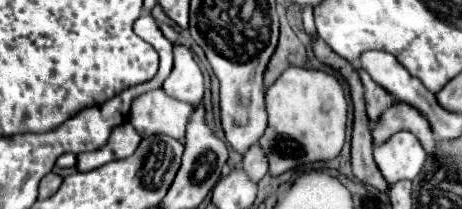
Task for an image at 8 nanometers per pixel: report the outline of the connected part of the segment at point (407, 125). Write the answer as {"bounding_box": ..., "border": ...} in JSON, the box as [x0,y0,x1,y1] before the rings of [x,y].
{"bounding_box":[373,102,435,152],"border":[[[397,102],[381,114],[381,124],[377,124],[377,128],[373,128],[373,142],[383,144],[385,138],[389,138],[389,136],[393,136],[393,132],[401,132],[401,130],[415,134],[427,152],[433,150],[435,140],[433,140],[427,118],[405,102]]]}

